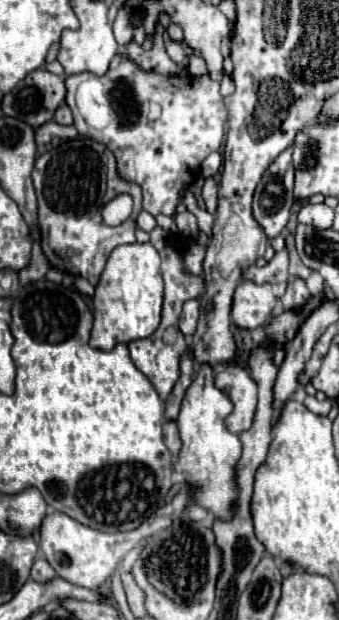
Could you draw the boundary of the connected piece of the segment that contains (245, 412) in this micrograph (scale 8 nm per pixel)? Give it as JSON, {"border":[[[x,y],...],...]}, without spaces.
{"border":[[[234,364],[224,366],[222,370],[214,372],[214,384],[234,404],[234,410],[224,420],[226,428],[234,434],[248,430],[256,410],[256,382],[252,382],[248,370]]]}

